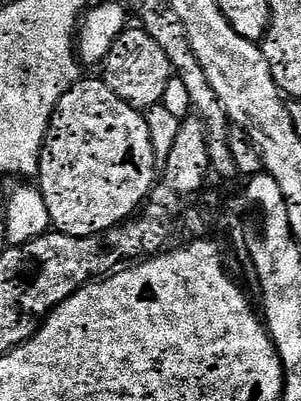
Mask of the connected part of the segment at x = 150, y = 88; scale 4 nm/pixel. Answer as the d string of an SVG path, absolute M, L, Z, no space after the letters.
M125 28L114 40L108 57L103 63L102 81L122 100L137 108L147 108L165 101L168 85L174 82L174 71L170 56L162 50L158 40L150 36L143 28Z

